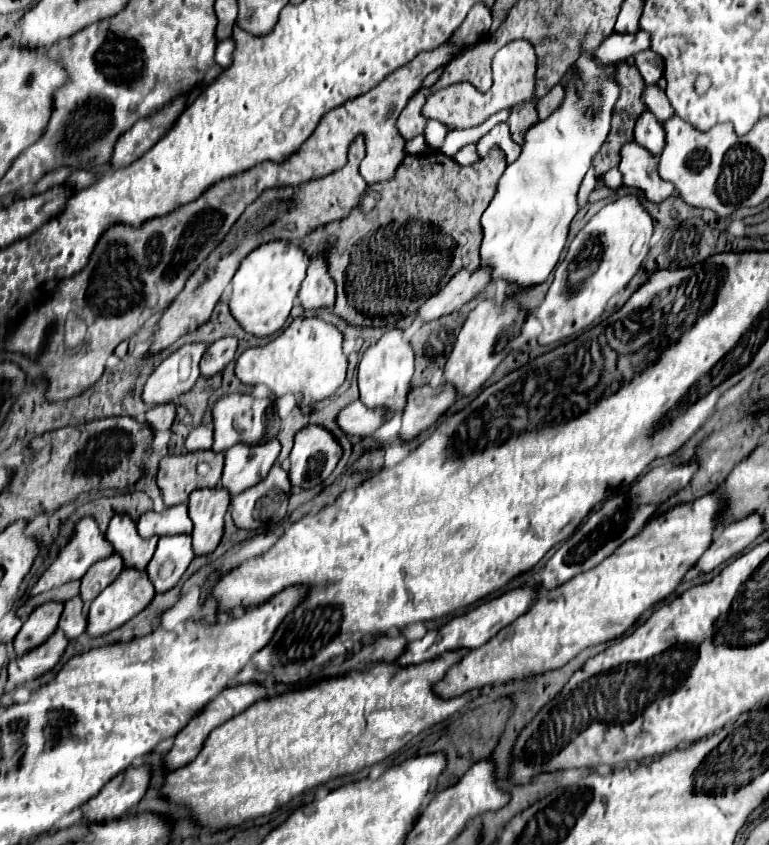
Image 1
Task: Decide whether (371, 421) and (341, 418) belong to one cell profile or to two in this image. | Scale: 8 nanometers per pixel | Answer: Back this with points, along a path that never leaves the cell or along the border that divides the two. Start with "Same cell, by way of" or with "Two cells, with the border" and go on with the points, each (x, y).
Same cell, by way of (362, 423)

